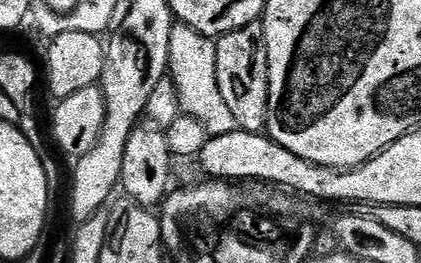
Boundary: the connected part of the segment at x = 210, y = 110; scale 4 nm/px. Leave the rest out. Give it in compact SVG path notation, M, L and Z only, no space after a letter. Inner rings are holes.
M178 23L170 35L169 76L177 86L179 107L184 115L204 123L208 135L220 136L237 130L236 119L221 98L216 80L216 46L212 37Z

